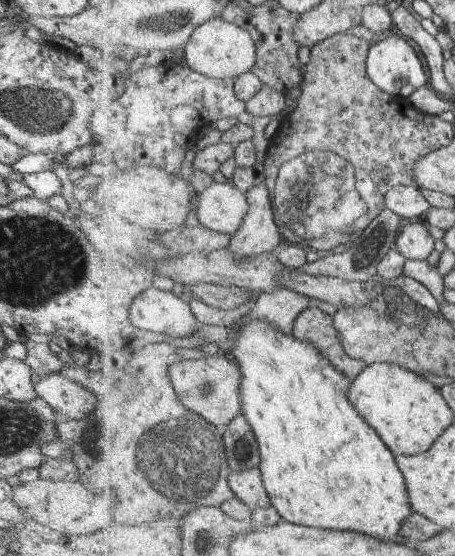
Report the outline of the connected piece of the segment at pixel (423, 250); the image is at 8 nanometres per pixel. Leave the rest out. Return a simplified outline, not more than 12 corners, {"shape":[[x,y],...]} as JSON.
{"shape":[[418,219],[395,241],[407,258],[425,260],[435,239]]}

